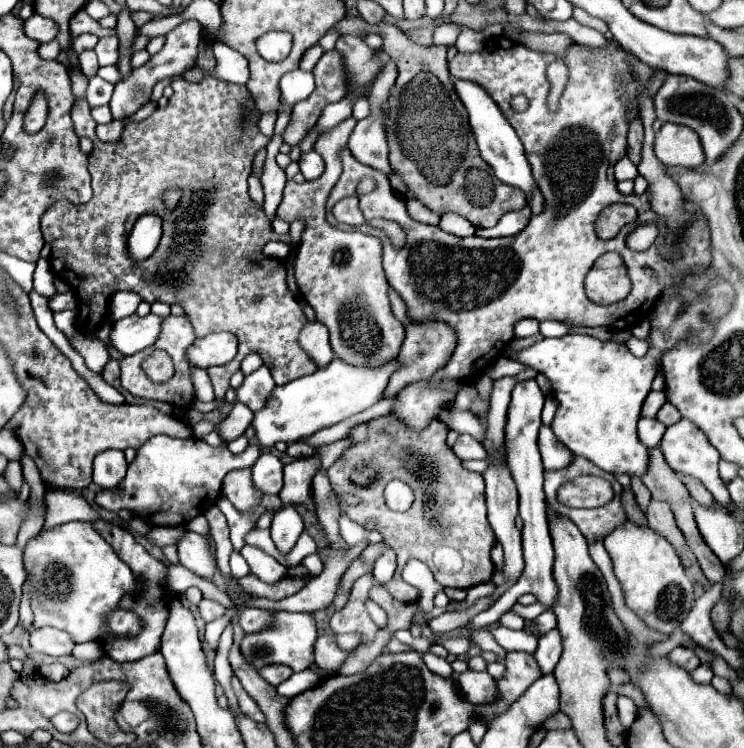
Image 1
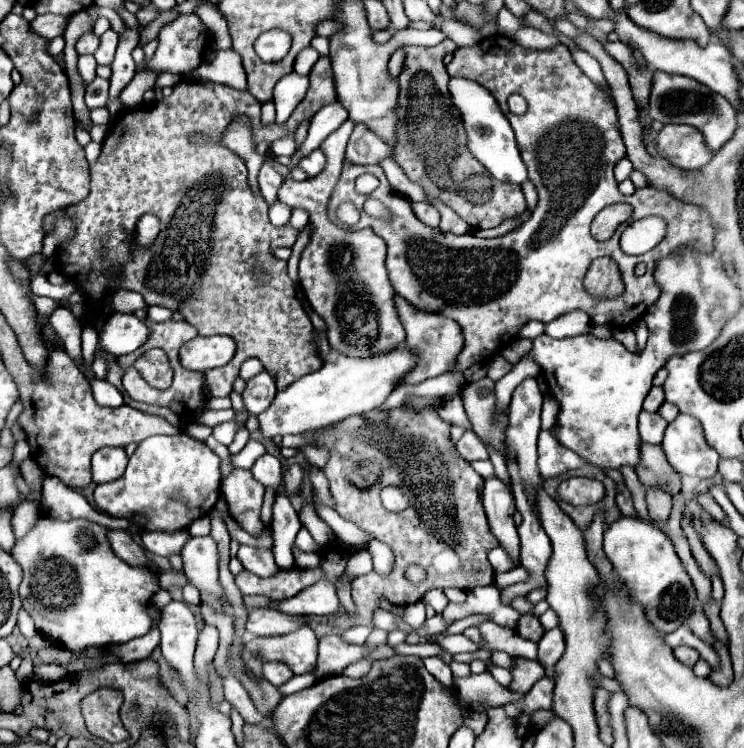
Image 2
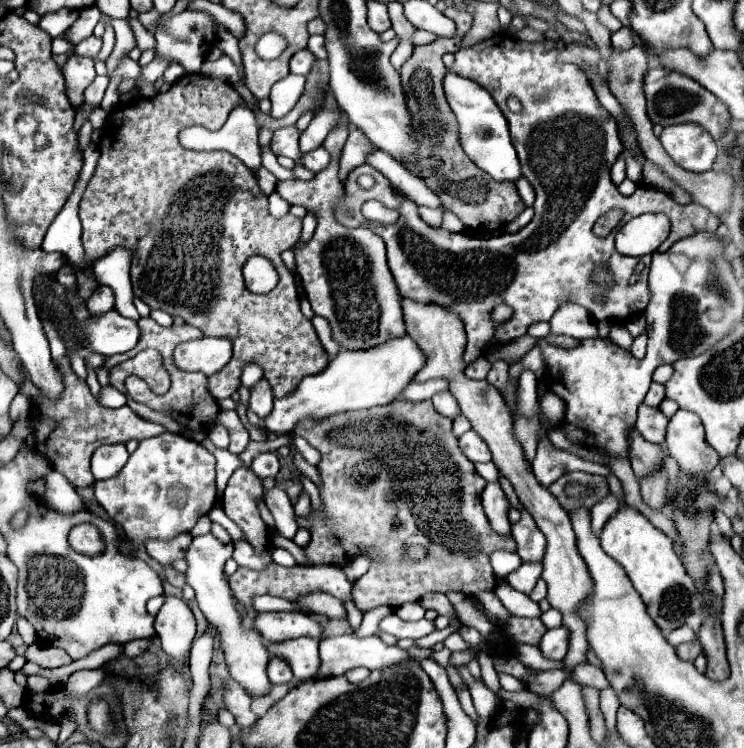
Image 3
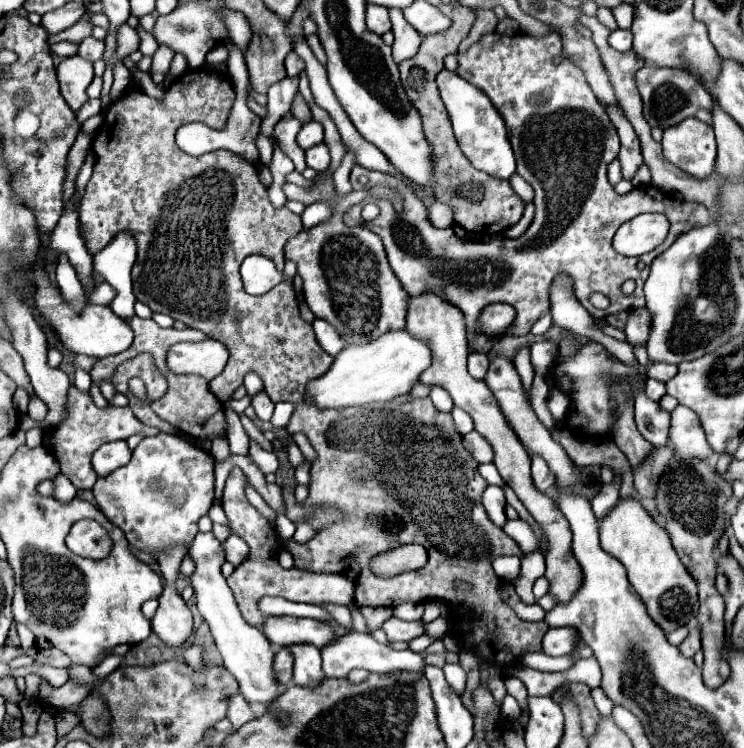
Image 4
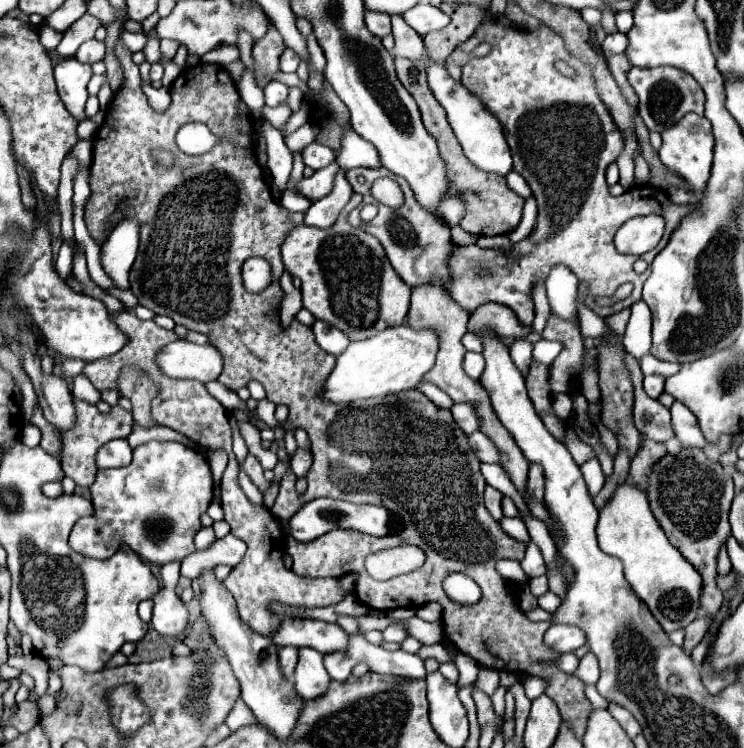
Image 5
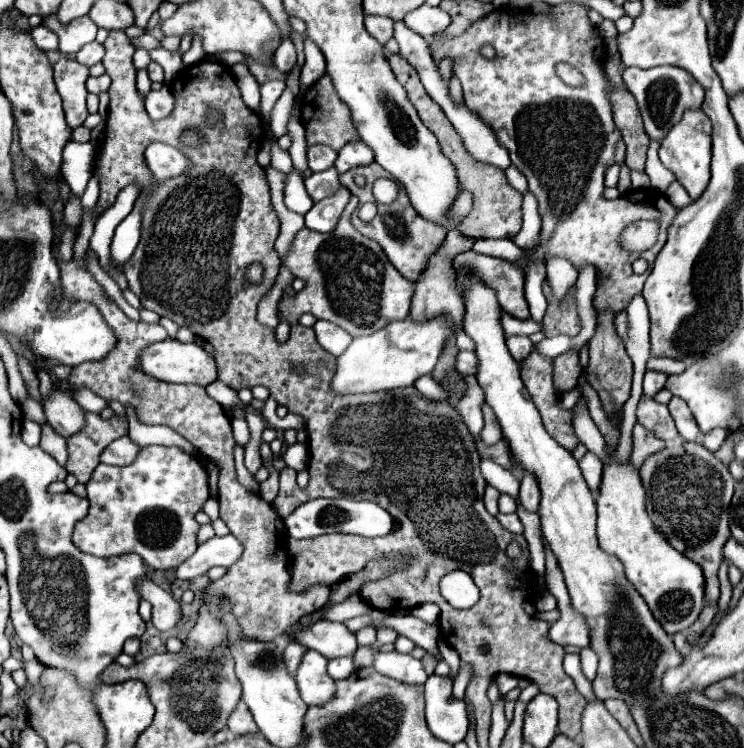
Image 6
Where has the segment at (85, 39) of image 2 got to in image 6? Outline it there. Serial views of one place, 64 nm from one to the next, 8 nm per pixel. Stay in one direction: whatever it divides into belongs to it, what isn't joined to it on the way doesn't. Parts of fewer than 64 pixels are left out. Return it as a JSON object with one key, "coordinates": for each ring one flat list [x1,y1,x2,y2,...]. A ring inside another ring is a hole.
{"coordinates":[[98,42,86,44,86,46,76,54,76,60,78,60,80,64,88,66,88,68,94,66,94,64,98,64,98,62,102,62,102,58,104,58,104,46,98,44]]}

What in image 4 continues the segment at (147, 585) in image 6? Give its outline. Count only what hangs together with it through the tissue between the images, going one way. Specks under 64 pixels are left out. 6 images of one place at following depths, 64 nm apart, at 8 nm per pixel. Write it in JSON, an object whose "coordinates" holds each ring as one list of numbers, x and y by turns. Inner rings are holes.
{"coordinates":[[184,548,160,556,160,570,164,576,164,590,158,596,158,610,152,618,152,628,168,646,180,648,192,634,192,614,186,602,176,592,176,578,180,574,180,562,184,558]]}

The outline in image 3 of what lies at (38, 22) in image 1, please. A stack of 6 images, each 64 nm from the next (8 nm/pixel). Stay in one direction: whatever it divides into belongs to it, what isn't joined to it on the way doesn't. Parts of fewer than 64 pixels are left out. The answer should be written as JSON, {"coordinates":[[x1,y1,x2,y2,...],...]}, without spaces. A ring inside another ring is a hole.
{"coordinates":[[64,8,64,10,52,12,52,14,44,14,38,26,44,32,48,32,52,38,56,38,56,36,62,36,78,20,78,16,80,16,80,10]]}

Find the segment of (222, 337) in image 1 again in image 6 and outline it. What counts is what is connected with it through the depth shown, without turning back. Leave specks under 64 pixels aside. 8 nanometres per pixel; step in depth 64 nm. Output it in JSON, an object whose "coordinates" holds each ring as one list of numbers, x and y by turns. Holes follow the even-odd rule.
{"coordinates":[[164,340,146,346,138,358,138,370,144,374,162,380,162,382,178,382,178,384,198,384,208,386,216,380,214,358,210,358,202,346,198,344,182,344,178,340]]}

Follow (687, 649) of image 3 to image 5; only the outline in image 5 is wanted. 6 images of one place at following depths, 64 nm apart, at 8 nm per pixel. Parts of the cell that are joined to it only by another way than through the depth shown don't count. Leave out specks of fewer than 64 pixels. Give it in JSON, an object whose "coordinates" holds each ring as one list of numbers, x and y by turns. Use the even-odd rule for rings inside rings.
{"coordinates":[[702,616,702,618,696,618,696,620,686,628,686,640,684,640,686,652,690,652,690,650,702,640,702,636,704,636,706,630,708,630,708,624,710,624,710,618,708,618,708,616]]}

